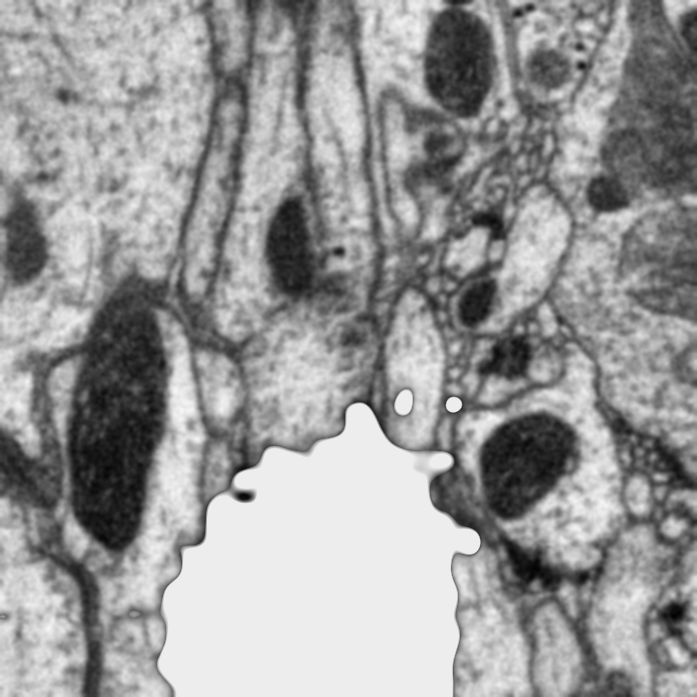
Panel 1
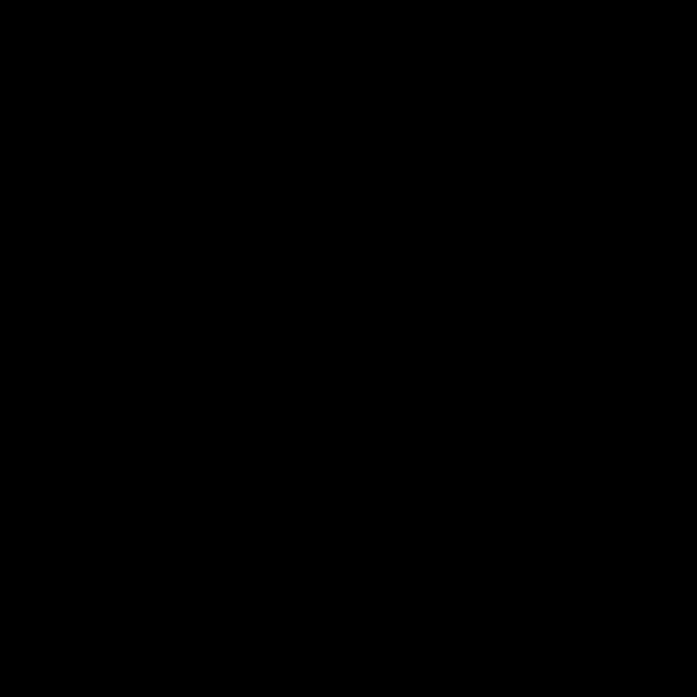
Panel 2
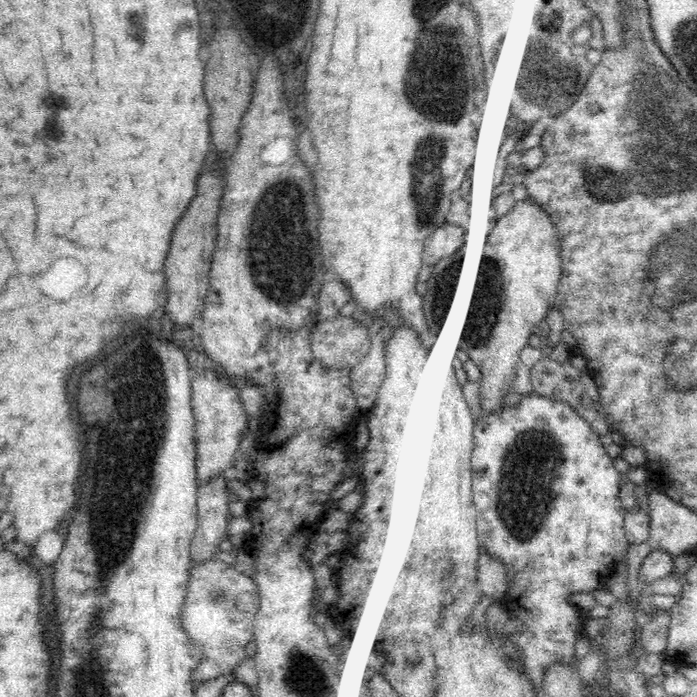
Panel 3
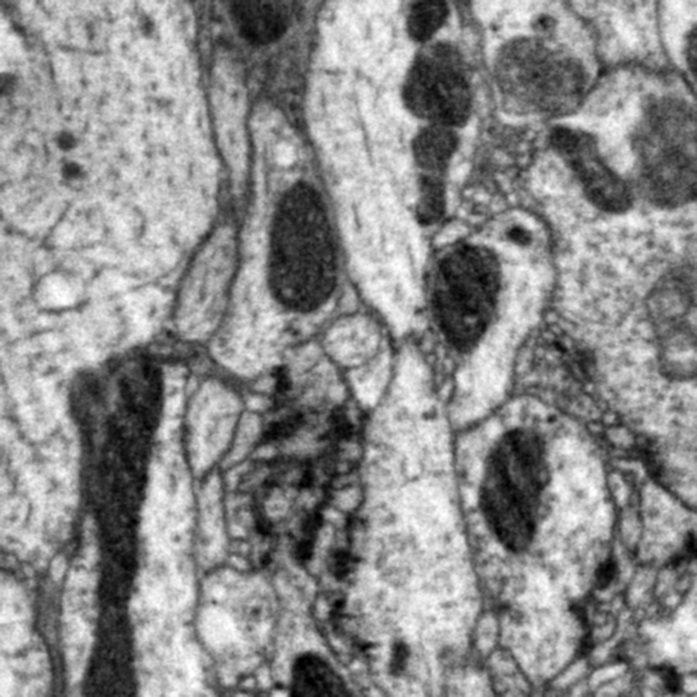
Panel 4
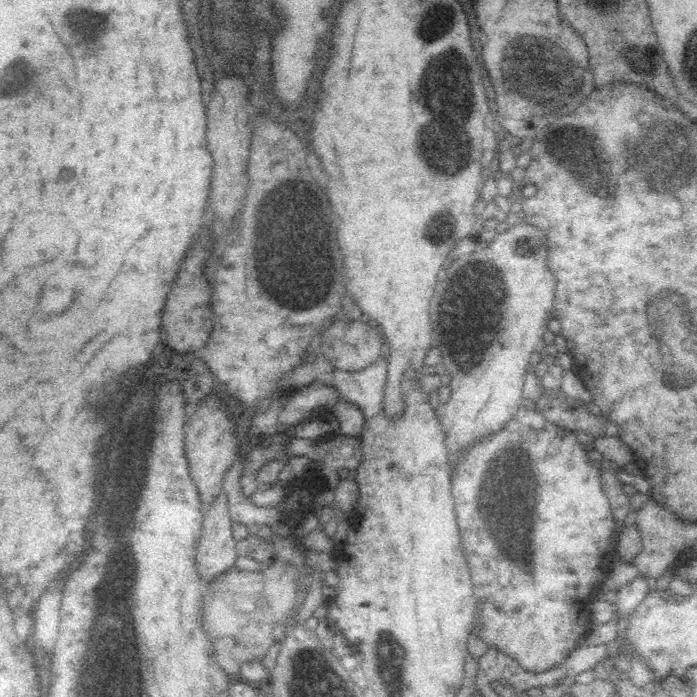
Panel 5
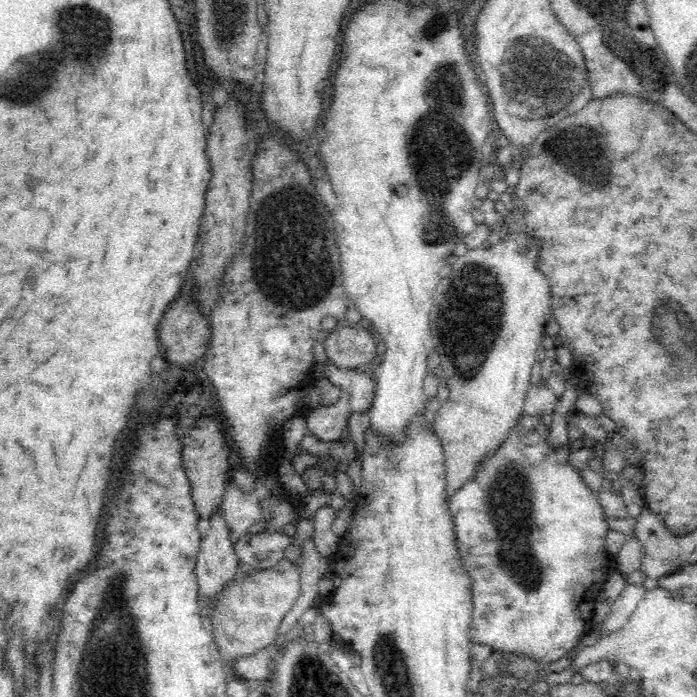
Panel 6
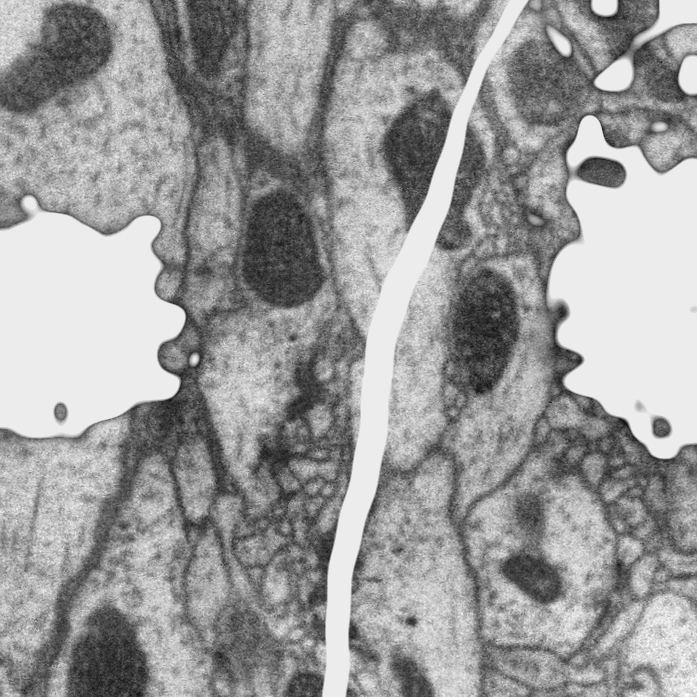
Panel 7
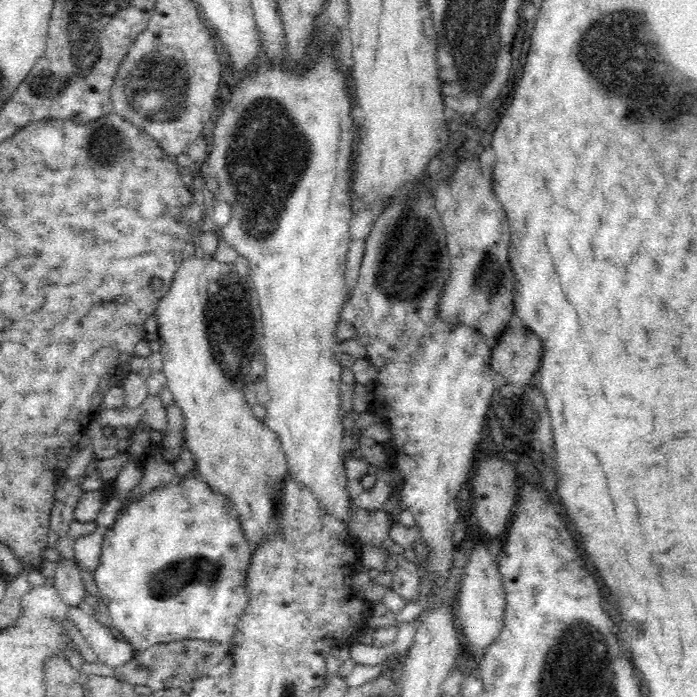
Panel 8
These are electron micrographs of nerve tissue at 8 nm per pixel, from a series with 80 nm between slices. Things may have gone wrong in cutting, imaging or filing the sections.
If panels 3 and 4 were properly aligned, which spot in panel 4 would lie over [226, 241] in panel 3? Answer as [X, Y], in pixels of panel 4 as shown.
[251, 259]

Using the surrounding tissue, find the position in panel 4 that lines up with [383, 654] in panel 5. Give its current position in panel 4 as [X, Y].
[390, 656]

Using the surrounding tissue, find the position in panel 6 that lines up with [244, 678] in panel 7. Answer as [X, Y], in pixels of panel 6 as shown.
[252, 680]

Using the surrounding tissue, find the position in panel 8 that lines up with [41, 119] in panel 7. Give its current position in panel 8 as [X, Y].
[650, 120]

